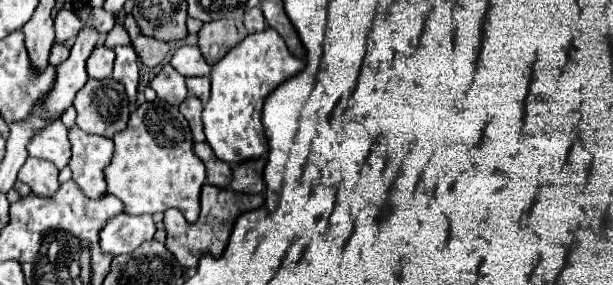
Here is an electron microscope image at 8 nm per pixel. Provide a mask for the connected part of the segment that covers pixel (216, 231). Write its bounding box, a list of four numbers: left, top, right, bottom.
[165,184,263,268]

